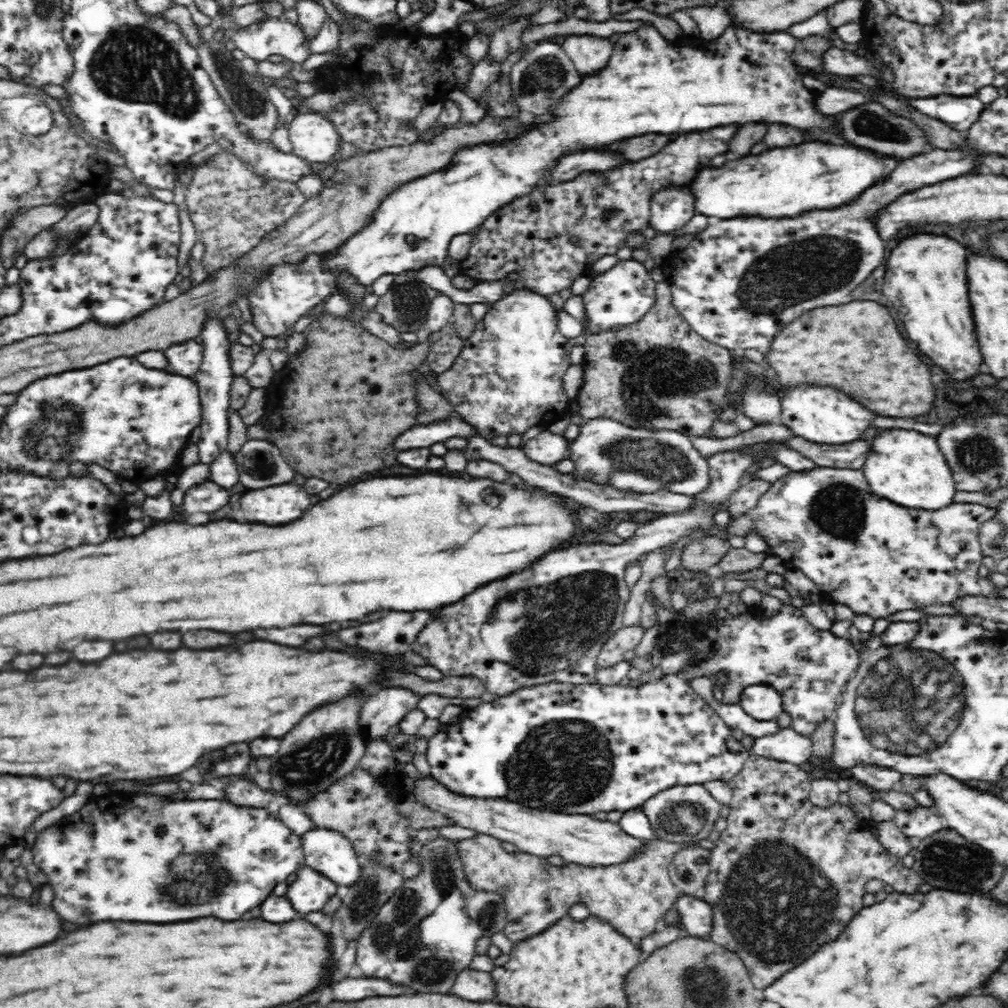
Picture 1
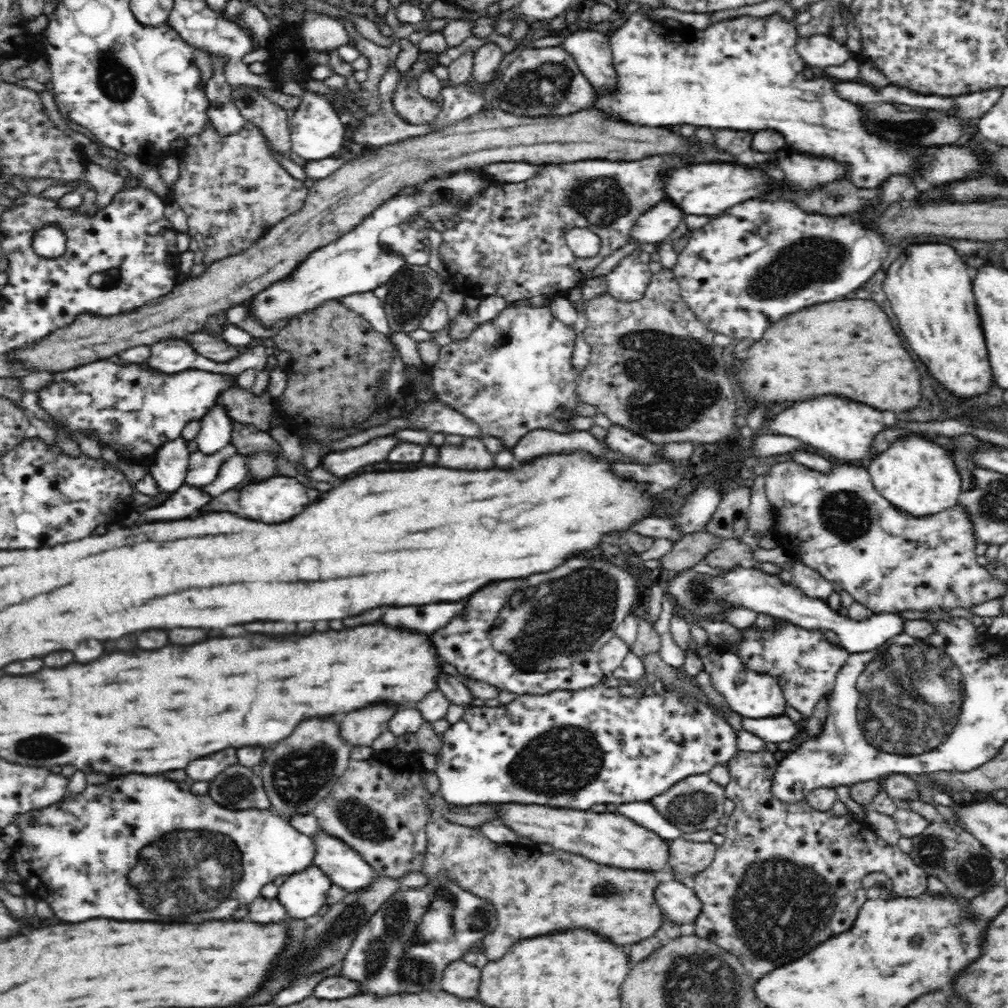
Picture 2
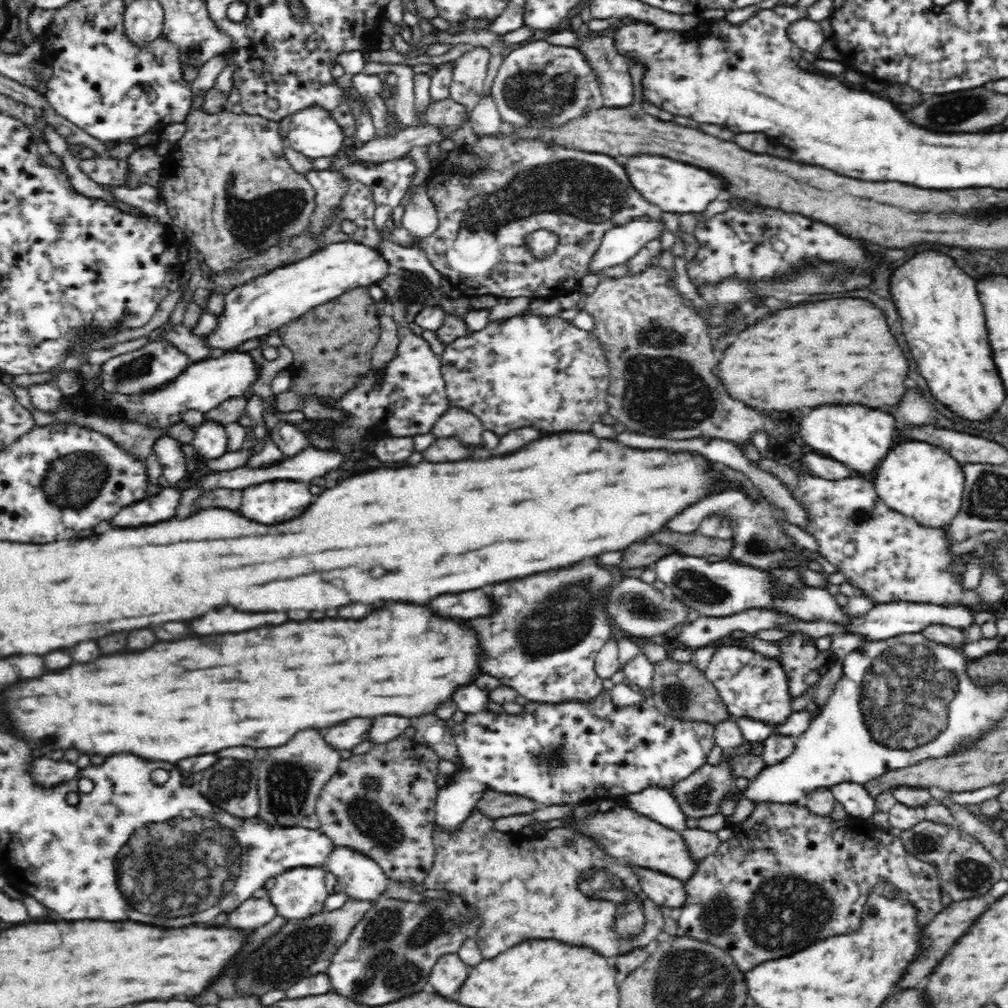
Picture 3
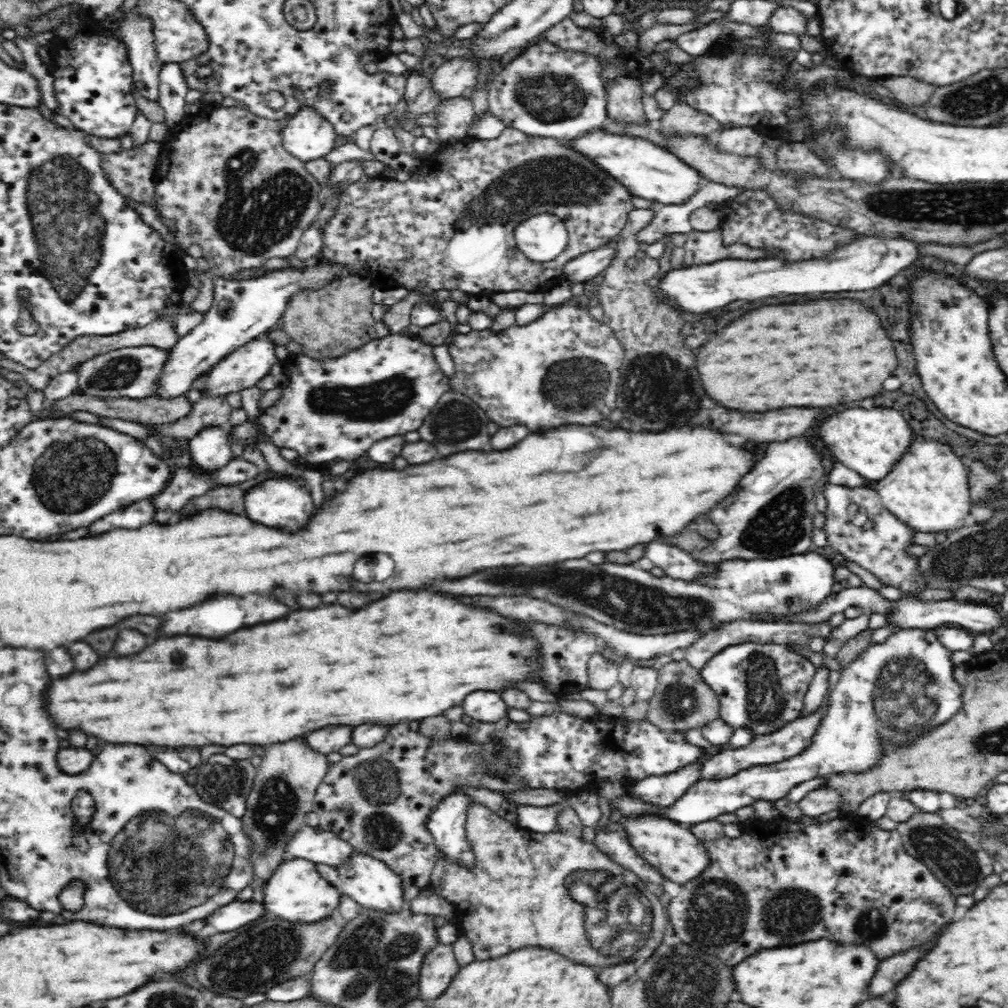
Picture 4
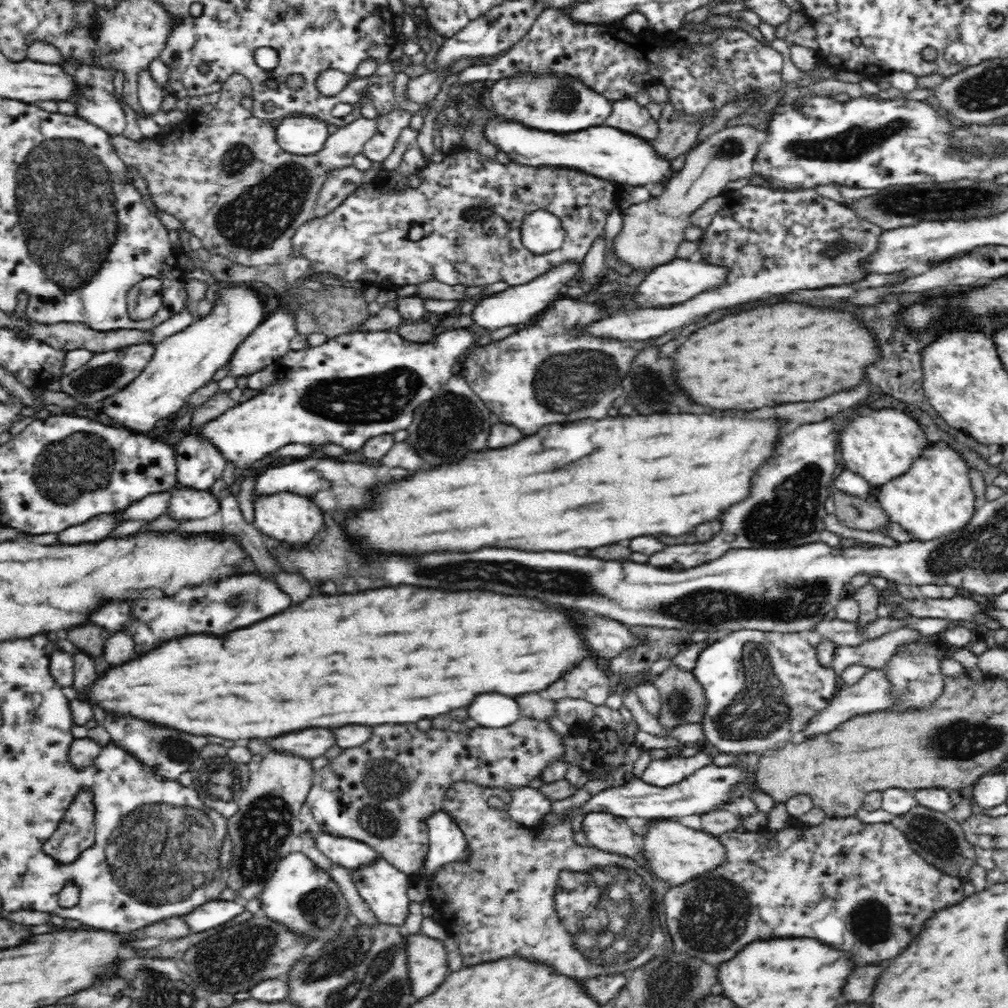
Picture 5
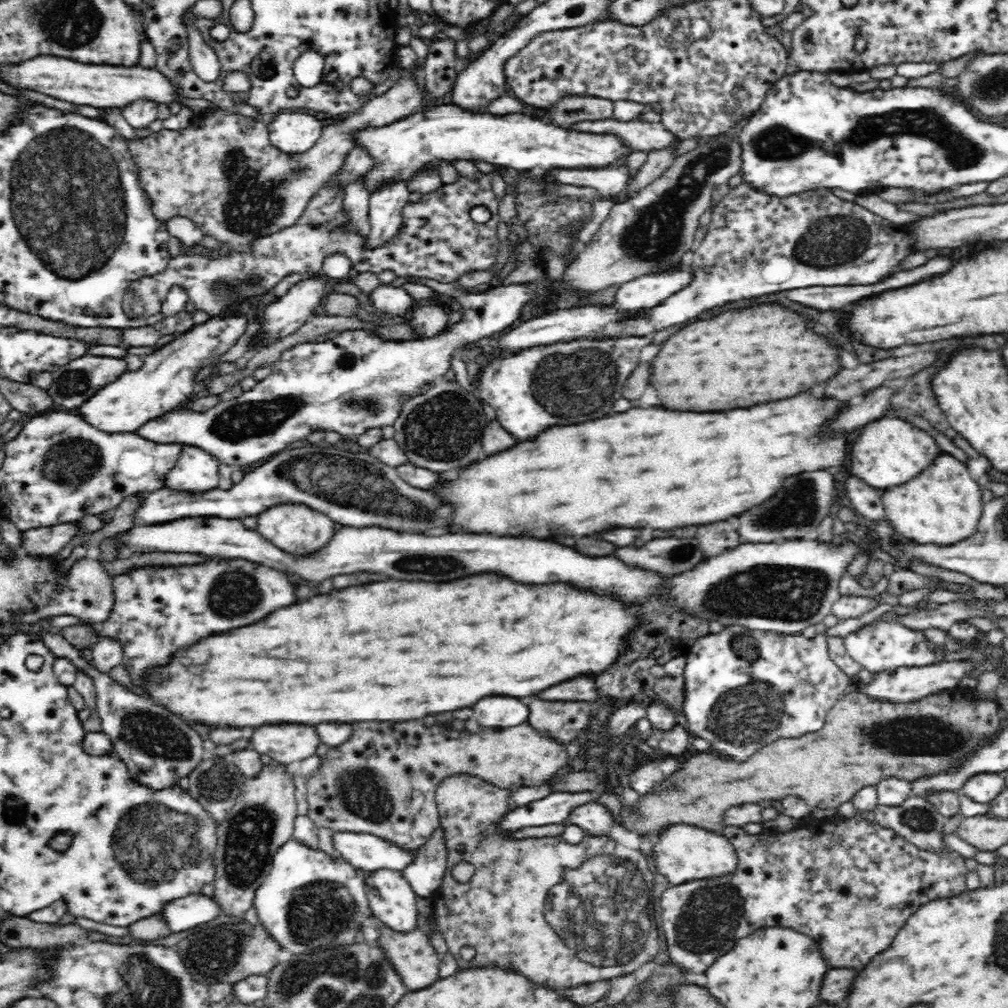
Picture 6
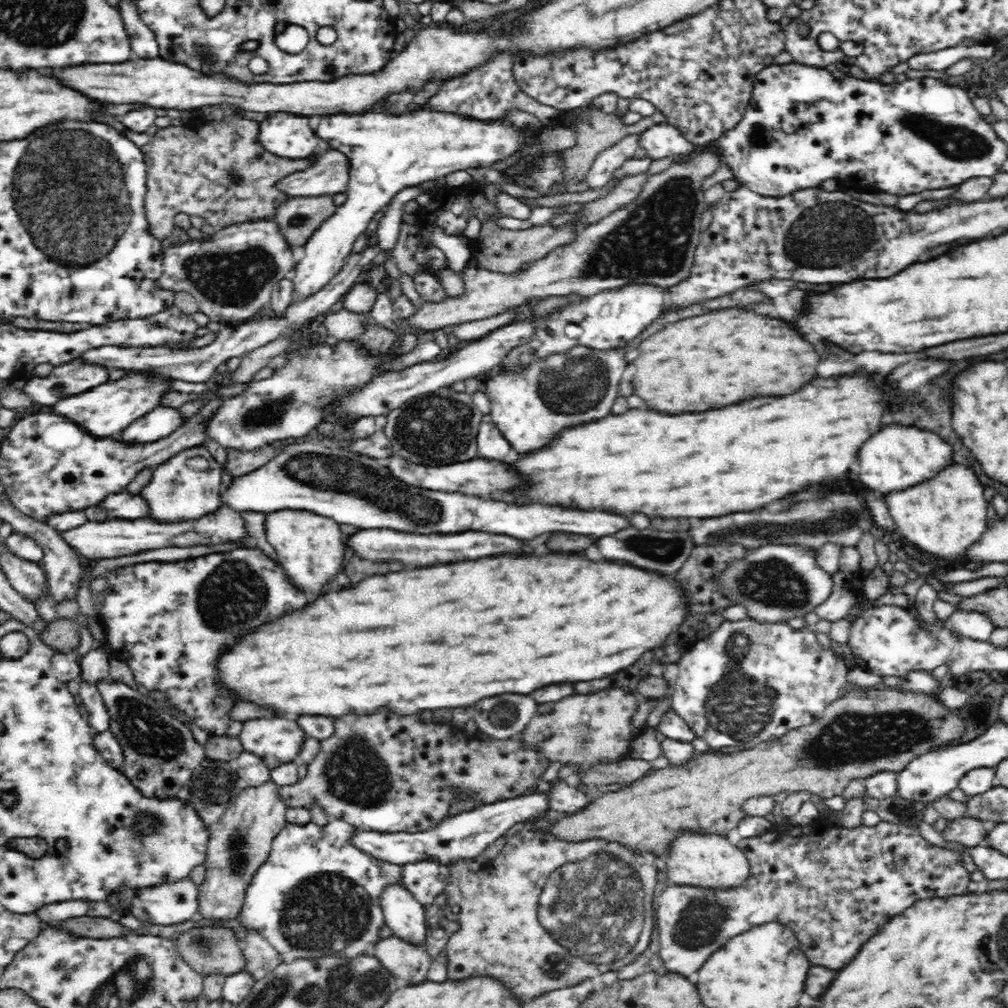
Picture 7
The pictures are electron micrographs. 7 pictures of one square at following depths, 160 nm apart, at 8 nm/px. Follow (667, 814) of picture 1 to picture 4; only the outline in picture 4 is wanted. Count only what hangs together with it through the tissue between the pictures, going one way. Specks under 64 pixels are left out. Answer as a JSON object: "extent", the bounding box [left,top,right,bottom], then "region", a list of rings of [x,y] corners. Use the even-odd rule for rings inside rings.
{"extent":[700,700,830,779],"region":[[[824,700],[824,702],[813,711],[801,715],[797,719],[794,719],[792,722],[789,722],[772,734],[766,734],[762,736],[754,736],[749,743],[746,743],[744,746],[741,746],[737,749],[724,749],[716,752],[710,760],[704,762],[702,766],[702,772],[700,772],[700,777],[708,777],[708,779],[715,779],[716,777],[727,777],[733,775],[735,772],[741,771],[742,769],[747,769],[753,767],[754,765],[768,765],[776,764],[782,762],[784,759],[790,759],[793,756],[796,756],[806,748],[810,748],[818,728],[822,726],[822,720],[826,718],[830,710],[830,705]]]}

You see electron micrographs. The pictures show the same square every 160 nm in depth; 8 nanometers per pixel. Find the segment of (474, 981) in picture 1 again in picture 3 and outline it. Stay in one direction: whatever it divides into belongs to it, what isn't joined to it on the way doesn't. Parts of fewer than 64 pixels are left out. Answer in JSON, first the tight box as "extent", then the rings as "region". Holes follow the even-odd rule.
{"extent":[427,953,471,1000],"region":[[[446,953],[439,956],[430,969],[427,984],[434,988],[444,1000],[454,1000],[458,984],[467,977],[471,966],[466,964],[457,953]]]}

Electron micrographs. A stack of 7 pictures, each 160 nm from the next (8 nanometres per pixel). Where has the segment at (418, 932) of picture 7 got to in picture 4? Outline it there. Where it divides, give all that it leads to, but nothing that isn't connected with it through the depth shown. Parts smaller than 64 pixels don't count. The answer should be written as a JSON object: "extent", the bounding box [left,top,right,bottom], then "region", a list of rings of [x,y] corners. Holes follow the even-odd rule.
{"extent":[337,853,409,914],"region":[[[357,853],[337,869],[340,871],[340,881],[342,881],[342,885],[338,885],[338,889],[342,891],[342,894],[346,894],[358,904],[362,904],[364,909],[378,910],[386,914],[398,914],[400,910],[409,908],[409,902],[404,899],[406,884],[402,877],[384,861]]]}

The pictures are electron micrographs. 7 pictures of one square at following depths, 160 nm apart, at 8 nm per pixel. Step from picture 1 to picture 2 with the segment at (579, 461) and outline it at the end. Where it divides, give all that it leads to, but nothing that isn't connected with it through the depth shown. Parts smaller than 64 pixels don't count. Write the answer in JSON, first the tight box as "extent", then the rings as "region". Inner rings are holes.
{"extent":[604,425,659,464],"region":[[[612,425],[606,430],[604,443],[608,443],[612,449],[622,451],[624,454],[642,458],[642,464],[650,464],[656,460],[652,450],[659,449],[658,444],[646,440],[643,436],[634,434],[626,428],[618,425]]]}

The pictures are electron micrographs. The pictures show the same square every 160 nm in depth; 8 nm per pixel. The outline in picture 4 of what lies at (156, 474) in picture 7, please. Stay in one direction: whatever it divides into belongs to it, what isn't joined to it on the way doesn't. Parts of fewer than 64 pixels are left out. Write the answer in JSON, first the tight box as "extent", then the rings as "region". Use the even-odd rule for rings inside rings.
{"extent":[187,427,233,472],"region":[[[210,427],[187,440],[190,458],[198,471],[217,472],[233,459],[227,437],[223,427]]]}

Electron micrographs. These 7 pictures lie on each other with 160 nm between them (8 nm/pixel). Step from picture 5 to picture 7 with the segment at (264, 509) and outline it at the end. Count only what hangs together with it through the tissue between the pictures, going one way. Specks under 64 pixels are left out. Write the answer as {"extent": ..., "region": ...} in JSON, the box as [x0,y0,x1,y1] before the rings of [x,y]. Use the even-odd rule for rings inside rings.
{"extent":[266,510,344,596],"region":[[[276,510],[266,520],[267,540],[278,555],[278,562],[290,581],[298,590],[312,590],[310,594],[322,596],[330,590],[336,576],[344,570],[344,534],[340,526],[326,518],[302,510]],[[326,590],[326,592],[320,592]]]}

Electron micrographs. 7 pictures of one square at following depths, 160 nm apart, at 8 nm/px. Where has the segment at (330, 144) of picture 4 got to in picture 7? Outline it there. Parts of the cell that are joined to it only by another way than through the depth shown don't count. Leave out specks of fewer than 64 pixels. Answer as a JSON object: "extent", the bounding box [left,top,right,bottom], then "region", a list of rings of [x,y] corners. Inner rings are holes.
{"extent":[259,112,320,159],"region":[[[275,112],[260,122],[259,146],[278,159],[306,159],[313,156],[320,139],[314,135],[308,117]]]}

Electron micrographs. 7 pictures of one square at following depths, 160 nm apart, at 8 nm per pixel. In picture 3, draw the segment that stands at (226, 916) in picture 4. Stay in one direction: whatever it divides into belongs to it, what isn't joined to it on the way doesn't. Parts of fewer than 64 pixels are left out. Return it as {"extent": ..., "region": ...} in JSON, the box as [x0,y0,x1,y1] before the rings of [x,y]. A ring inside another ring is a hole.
{"extent":[228,898,276,930],"region":[[[268,898],[244,900],[236,910],[232,910],[228,914],[228,928],[250,930],[250,928],[258,928],[258,926],[268,924],[276,916],[274,906],[268,900]]]}

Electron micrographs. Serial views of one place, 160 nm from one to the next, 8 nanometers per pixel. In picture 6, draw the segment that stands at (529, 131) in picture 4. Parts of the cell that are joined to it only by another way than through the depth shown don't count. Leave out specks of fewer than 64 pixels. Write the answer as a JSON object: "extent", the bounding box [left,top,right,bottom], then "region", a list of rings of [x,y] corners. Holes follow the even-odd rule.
{"extent":[546,97,613,127],"region":[[[569,97],[546,111],[552,113],[555,125],[559,127],[575,122],[598,121],[613,119],[612,100],[593,97]]]}

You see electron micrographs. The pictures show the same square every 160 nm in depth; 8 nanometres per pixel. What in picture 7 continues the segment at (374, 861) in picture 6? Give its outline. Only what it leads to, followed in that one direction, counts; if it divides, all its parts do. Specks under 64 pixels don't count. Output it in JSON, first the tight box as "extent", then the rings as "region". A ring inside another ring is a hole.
{"extent":[352,791,548,867],"region":[[[530,791],[517,797],[494,801],[473,809],[460,811],[454,816],[445,817],[432,828],[423,831],[358,831],[352,838],[356,847],[394,864],[410,864],[426,860],[435,860],[448,867],[458,860],[474,860],[480,856],[492,842],[496,842],[508,829],[520,824],[524,819],[536,818],[548,812],[545,793]]]}

